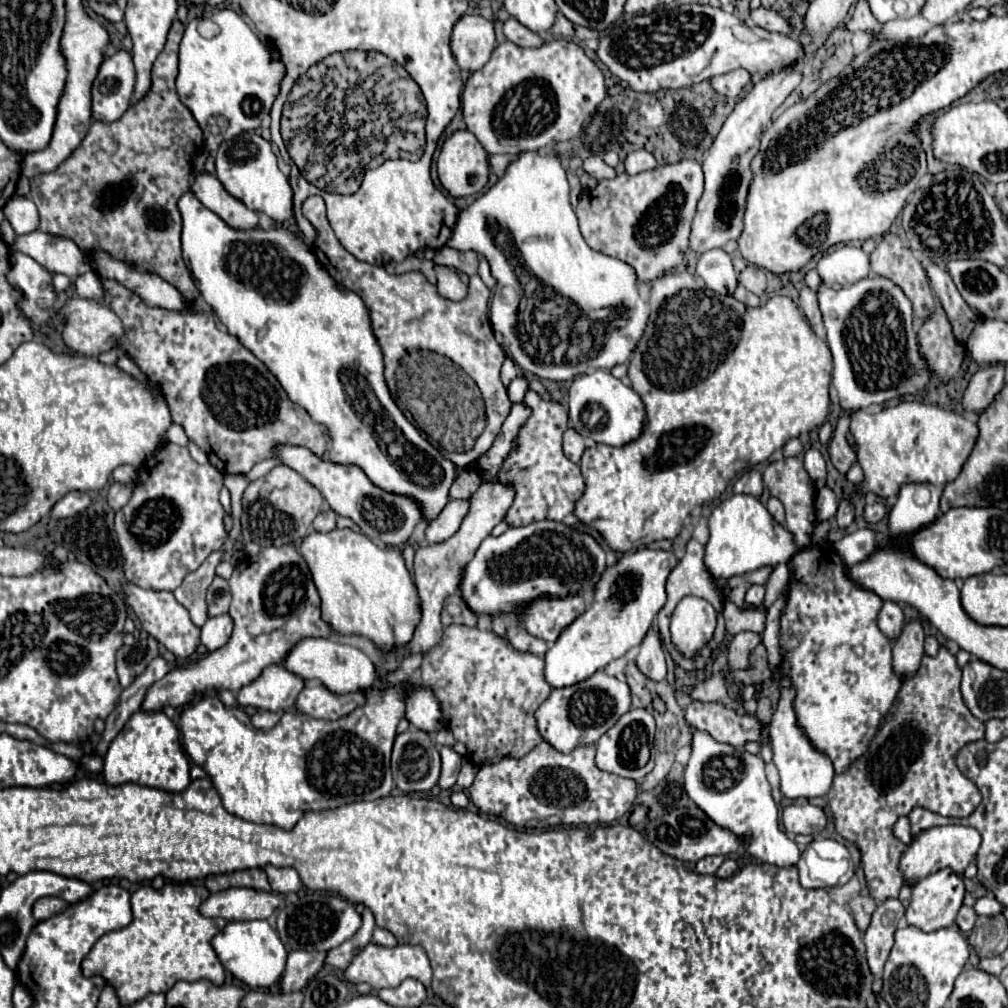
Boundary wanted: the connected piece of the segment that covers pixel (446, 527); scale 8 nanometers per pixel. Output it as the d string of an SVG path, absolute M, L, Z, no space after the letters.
M454 499L444 507L444 511L426 527L426 539L432 543L440 543L450 539L462 525L464 517L470 511L468 499Z

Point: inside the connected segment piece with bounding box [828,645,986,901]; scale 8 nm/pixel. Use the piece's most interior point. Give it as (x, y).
(911, 762)

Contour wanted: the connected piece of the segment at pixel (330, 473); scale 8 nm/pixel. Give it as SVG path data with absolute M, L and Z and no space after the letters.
M280 445L276 447L276 455L278 459L292 467L294 471L298 471L300 475L304 475L314 487L320 489L320 493L324 495L324 499L328 501L328 505L342 517L352 519L360 531L368 537L378 537L382 543L386 545L404 545L408 541L408 537L412 535L414 527L420 523L422 515L418 505L412 499L404 499L400 495L392 495L386 493L382 489L378 489L360 467L356 465L336 465L330 461L322 461L316 455L312 455L312 451L304 449L304 447L288 447L288 445Z

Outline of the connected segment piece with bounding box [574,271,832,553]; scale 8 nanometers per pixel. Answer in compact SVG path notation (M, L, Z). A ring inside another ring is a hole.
M674 273L674 275L664 275L656 279L652 293L650 293L650 315L648 315L648 325L644 329L644 335L640 337L632 359L628 367L628 379L630 387L640 395L644 407L646 407L646 425L640 433L638 439L622 445L622 447L610 447L596 443L588 447L582 455L582 477L586 483L586 489L582 497L576 501L574 515L580 519L580 523L588 525L590 529L598 531L604 541L618 553L632 553L652 541L660 539L674 539L680 529L684 519L692 513L694 507L698 505L708 505L714 499L718 499L730 479L738 473L738 463L748 463L748 465L758 465L766 461L776 449L782 449L790 437L800 437L810 433L814 427L820 427L826 421L826 415L830 411L830 397L828 397L828 383L830 383L830 371L832 371L832 355L824 341L820 341L808 323L804 321L800 309L796 303L792 303L788 297L772 297L766 305L762 307L746 307L734 297L728 295L712 295L708 297L704 291L696 287L696 281L690 273Z

